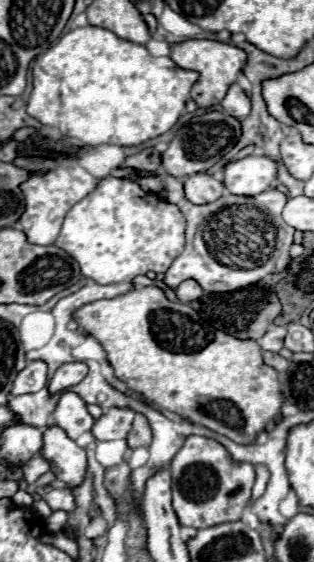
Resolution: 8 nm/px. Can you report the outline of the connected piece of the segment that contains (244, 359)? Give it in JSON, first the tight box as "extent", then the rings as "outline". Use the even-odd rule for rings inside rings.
{"extent":[74,287,282,445],"outline":[[[160,287],[132,289],[114,299],[92,301],[80,307],[74,319],[102,343],[116,379],[160,409],[176,411],[242,445],[254,443],[260,431],[278,421],[282,407],[278,371],[262,361],[258,343],[202,325],[200,315],[188,303],[170,301]]]}

